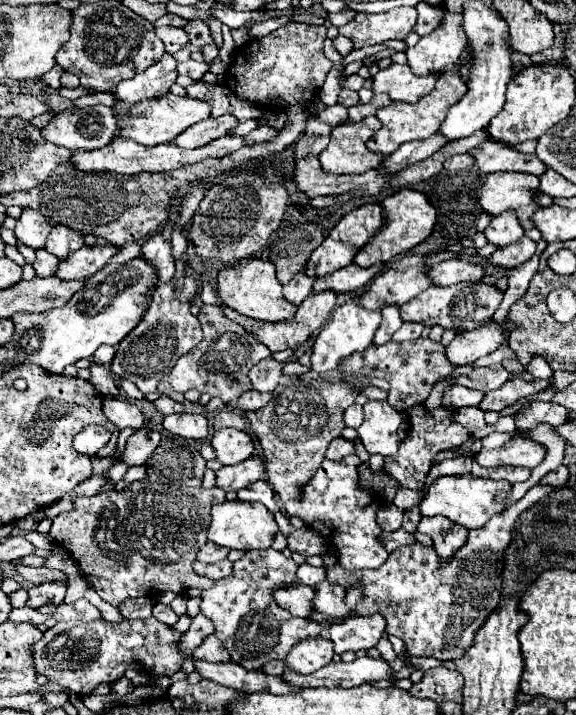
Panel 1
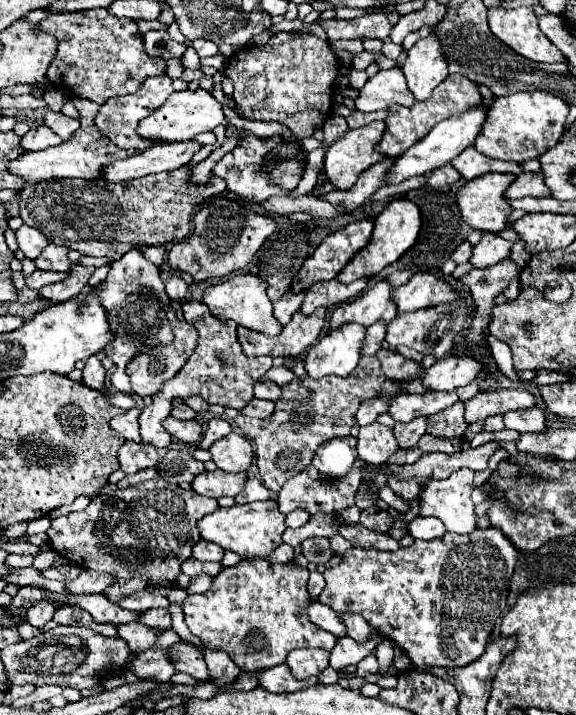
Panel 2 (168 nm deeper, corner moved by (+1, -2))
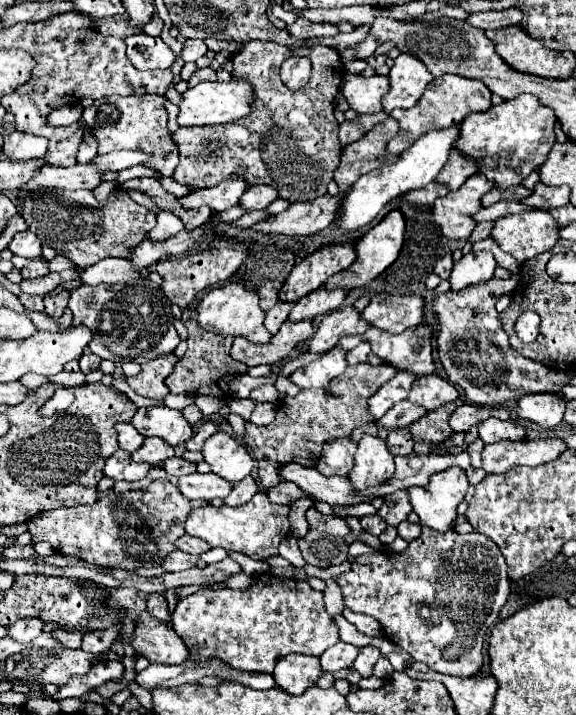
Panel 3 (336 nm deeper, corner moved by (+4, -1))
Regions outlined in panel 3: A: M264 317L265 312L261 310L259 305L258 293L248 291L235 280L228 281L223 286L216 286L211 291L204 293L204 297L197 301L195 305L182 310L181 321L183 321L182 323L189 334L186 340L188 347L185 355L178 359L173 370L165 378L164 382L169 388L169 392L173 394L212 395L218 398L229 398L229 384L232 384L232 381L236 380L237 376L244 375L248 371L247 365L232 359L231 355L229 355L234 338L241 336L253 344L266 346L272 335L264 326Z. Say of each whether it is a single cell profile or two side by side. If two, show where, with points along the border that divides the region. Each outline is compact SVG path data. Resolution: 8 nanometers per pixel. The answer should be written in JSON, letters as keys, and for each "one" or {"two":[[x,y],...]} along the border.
{"A":{"two":[[195,305],[196,320],[199,325],[209,331],[229,335],[233,338]]}}

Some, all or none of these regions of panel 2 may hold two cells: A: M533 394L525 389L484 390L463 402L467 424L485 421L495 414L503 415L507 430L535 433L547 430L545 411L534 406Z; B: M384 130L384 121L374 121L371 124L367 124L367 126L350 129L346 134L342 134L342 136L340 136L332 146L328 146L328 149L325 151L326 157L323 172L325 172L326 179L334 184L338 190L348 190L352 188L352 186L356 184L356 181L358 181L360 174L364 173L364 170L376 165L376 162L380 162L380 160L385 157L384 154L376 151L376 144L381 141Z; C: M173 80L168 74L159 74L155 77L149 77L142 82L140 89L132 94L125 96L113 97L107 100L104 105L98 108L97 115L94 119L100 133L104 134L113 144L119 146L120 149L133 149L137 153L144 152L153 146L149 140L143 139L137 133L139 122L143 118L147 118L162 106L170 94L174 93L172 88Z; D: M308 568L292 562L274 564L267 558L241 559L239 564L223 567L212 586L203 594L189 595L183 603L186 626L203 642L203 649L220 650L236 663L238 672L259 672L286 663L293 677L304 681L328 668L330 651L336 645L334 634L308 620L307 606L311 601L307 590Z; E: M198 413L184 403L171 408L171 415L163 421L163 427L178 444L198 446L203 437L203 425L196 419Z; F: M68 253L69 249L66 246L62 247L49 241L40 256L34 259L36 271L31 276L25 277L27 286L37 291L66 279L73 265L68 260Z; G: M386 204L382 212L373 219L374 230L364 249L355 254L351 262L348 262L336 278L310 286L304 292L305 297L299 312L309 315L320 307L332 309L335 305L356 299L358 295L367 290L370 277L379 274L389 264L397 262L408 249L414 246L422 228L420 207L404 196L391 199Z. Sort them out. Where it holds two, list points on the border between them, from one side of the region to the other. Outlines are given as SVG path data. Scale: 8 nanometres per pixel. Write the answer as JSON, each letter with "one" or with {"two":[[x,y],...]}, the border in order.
{"A":{"two":[[533,406],[525,409],[510,410],[503,415]]},"B":"one","C":"one","D":{"two":[[329,651],[322,648],[296,648],[286,656],[285,662]]},"E":{"two":[[171,415],[182,420],[195,419]]},"F":{"two":[[36,269],[51,269],[63,271],[67,274]]},"G":{"two":[[336,277],[342,282],[352,281],[363,276],[369,277]]}}

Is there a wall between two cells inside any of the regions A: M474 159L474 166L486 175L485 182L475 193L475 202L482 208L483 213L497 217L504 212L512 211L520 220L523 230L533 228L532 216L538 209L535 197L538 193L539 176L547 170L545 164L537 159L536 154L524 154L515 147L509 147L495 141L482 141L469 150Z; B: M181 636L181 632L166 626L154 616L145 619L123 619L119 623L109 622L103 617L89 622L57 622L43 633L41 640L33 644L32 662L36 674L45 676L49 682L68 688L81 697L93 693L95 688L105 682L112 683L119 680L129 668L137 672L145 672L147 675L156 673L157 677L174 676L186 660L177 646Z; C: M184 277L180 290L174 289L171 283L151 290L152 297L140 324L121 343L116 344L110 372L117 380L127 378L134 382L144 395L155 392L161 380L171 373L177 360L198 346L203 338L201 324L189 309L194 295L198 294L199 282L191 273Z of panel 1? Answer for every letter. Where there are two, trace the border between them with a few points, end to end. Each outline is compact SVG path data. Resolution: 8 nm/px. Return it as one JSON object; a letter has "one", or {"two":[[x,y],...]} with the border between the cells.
{"A":{"two":[[486,175],[490,172],[509,170],[532,173],[537,177]]},"B":"one","C":"one"}

